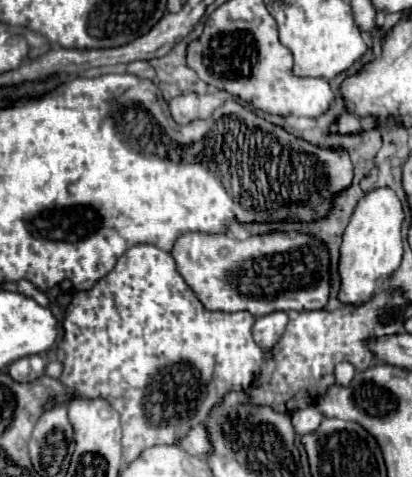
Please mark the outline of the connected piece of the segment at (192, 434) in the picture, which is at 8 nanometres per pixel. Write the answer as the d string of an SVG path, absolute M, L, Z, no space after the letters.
M196 425L192 427L182 439L178 439L178 445L190 453L190 455L206 455L210 451L210 439L206 437L206 427L204 425Z

